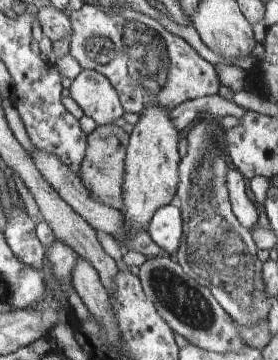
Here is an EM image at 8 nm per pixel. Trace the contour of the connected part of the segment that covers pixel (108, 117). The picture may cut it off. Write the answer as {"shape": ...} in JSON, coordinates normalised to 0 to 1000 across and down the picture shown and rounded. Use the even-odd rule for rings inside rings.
{"shape":[[[299,192],[255,231],[252,253],[252,269],[349,350],[403,344],[450,311],[396,219],[349,197]]]}

